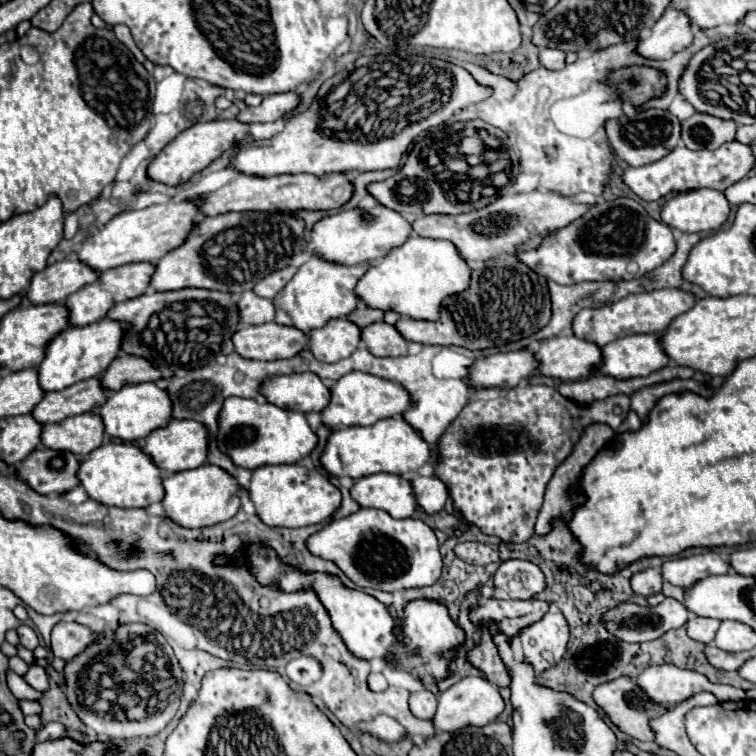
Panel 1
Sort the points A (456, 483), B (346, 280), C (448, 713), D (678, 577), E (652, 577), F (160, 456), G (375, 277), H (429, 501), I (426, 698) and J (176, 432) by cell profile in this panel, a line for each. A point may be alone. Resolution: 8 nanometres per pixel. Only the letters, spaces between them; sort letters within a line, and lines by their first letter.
A
B
C
D
E
F J
G
H
I

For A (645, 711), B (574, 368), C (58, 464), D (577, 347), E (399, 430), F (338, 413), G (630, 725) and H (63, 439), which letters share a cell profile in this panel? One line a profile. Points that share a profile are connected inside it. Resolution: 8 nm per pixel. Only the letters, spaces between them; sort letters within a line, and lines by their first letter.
A G
B D
C
E
F
H

